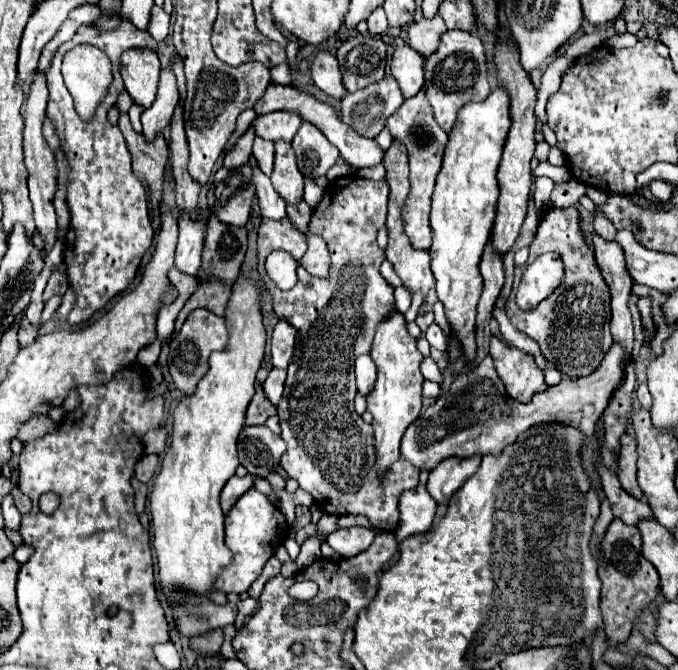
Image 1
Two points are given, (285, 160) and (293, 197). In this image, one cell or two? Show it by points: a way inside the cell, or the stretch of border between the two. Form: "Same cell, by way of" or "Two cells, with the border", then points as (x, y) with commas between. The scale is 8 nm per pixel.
Same cell, by way of (294, 178)

